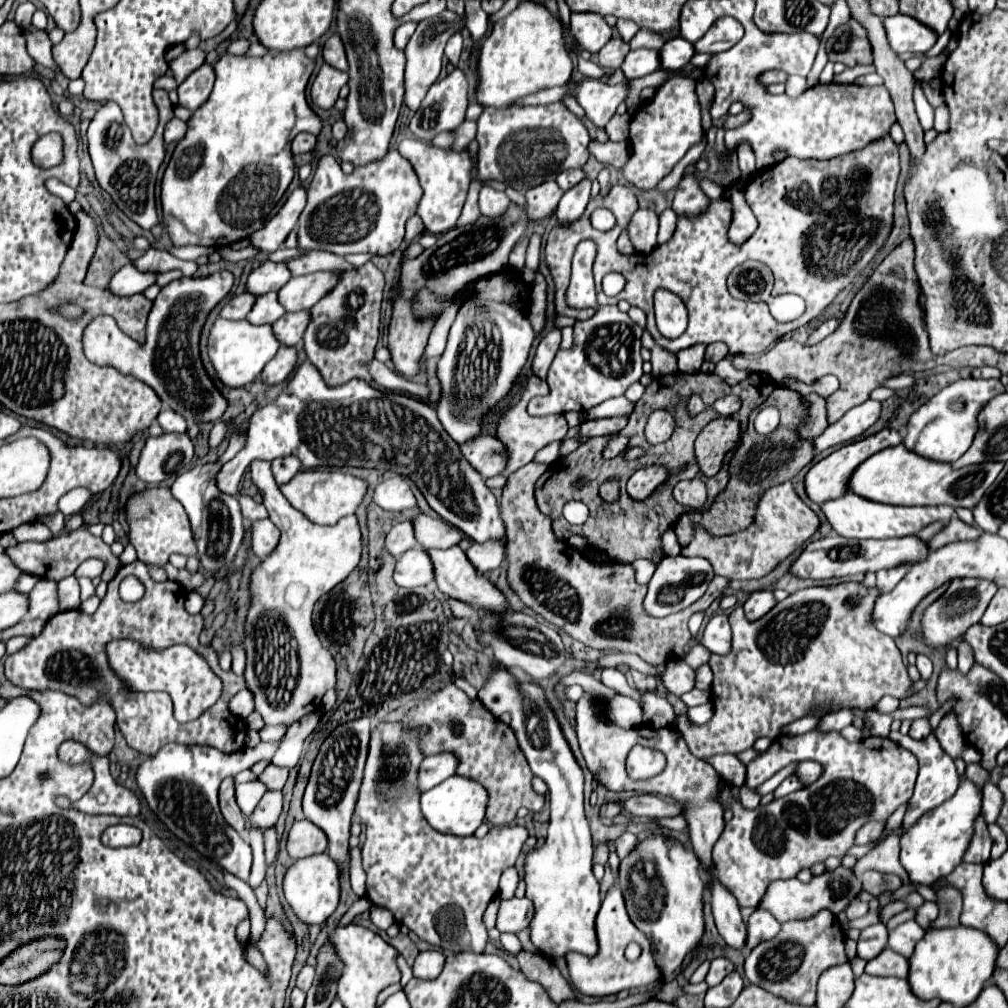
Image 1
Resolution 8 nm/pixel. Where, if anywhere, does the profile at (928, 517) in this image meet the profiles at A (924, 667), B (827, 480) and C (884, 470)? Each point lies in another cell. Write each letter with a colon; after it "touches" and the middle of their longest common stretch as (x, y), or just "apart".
A: apart
B: touches (834, 498)
C: touches (901, 505)

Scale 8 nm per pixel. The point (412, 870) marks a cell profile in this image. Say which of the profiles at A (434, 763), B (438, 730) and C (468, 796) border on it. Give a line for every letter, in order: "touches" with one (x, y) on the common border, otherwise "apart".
A: touches (417, 775)
B: touches (420, 737)
C: touches (435, 828)

